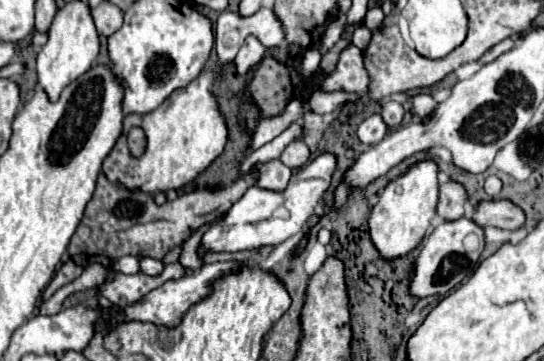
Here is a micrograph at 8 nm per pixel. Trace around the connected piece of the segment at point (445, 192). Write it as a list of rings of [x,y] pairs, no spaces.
[[[446,182],[440,186],[438,216],[444,220],[458,220],[464,216],[466,190],[458,182]]]

